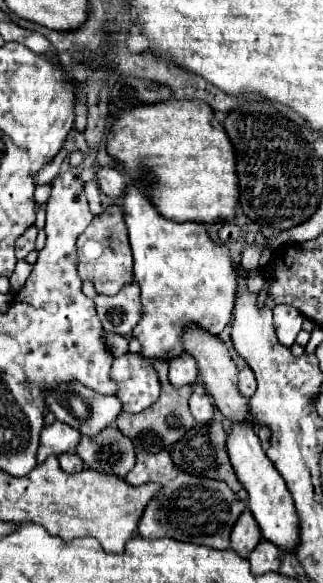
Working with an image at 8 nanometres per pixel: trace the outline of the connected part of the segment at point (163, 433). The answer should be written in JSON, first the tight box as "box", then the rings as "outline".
{"box":[115,361,193,451],"outline":[[[153,361],[155,369],[159,371],[159,379],[161,379],[161,397],[155,405],[151,405],[147,411],[141,411],[139,415],[127,415],[121,413],[115,421],[115,425],[119,427],[119,431],[123,435],[127,435],[133,443],[137,451],[161,451],[171,447],[173,443],[177,443],[191,427],[193,427],[193,417],[191,411],[187,407],[187,401],[191,397],[193,387],[173,387],[167,379],[165,379],[165,361]]]}

